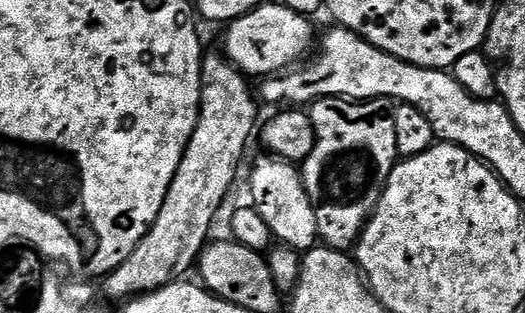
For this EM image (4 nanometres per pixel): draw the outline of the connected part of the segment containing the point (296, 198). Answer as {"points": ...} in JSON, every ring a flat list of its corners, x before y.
{"points":[[265,155,254,165,250,173,250,197,252,207,268,223,271,234,283,245,288,245,298,252,307,252,319,244,316,227,316,211,312,199,302,182,302,174,297,164,285,157]]}

